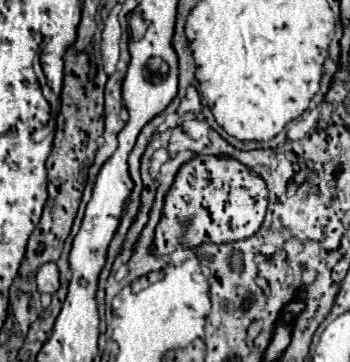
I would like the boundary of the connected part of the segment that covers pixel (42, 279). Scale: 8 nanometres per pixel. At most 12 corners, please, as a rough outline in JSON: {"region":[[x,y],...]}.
{"region":[[45,263],[37,273],[41,293],[55,293],[59,269],[55,263]]}

